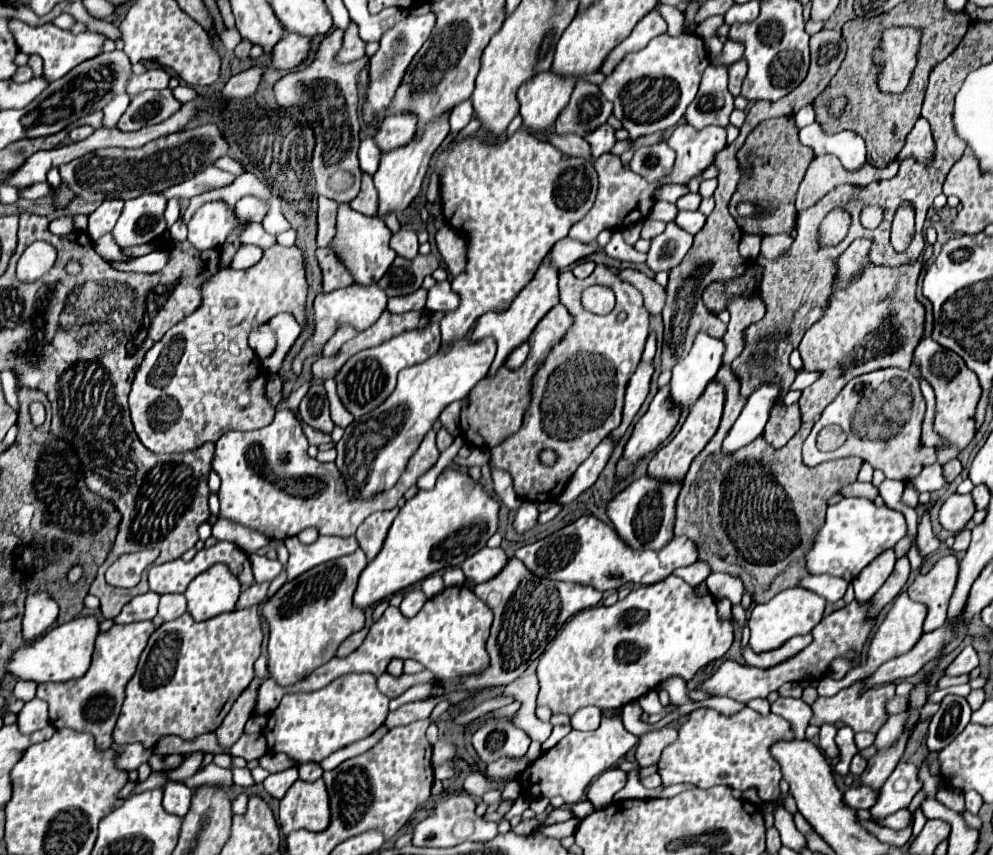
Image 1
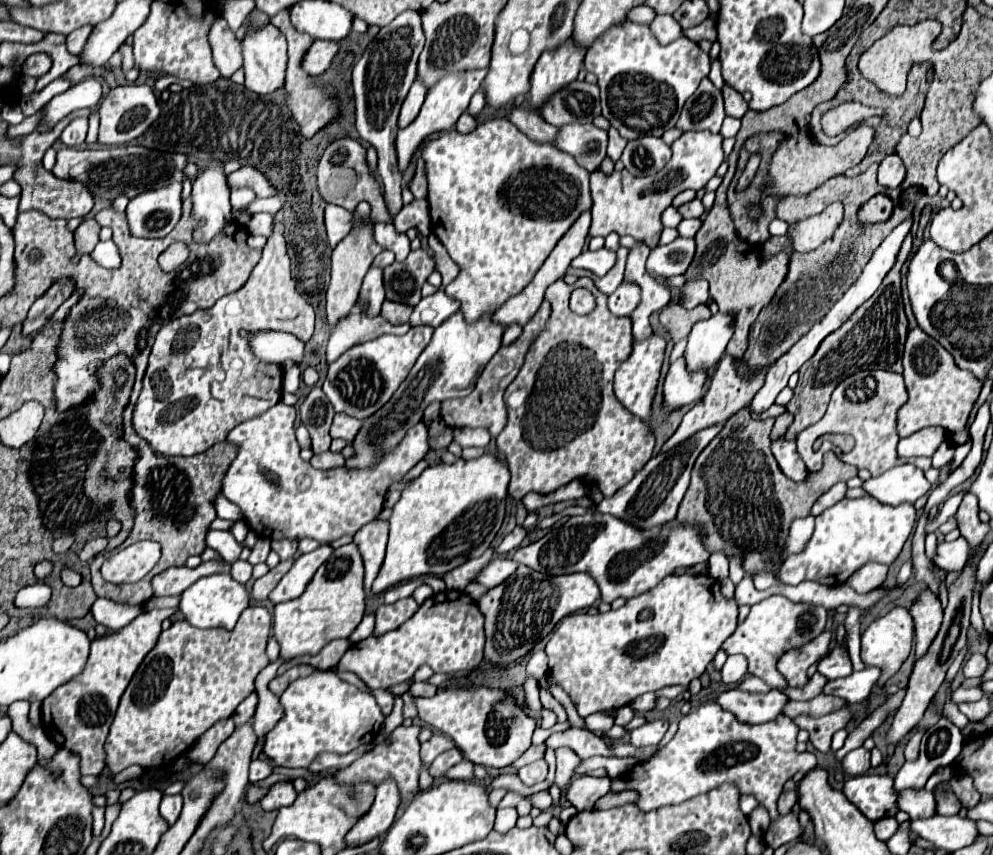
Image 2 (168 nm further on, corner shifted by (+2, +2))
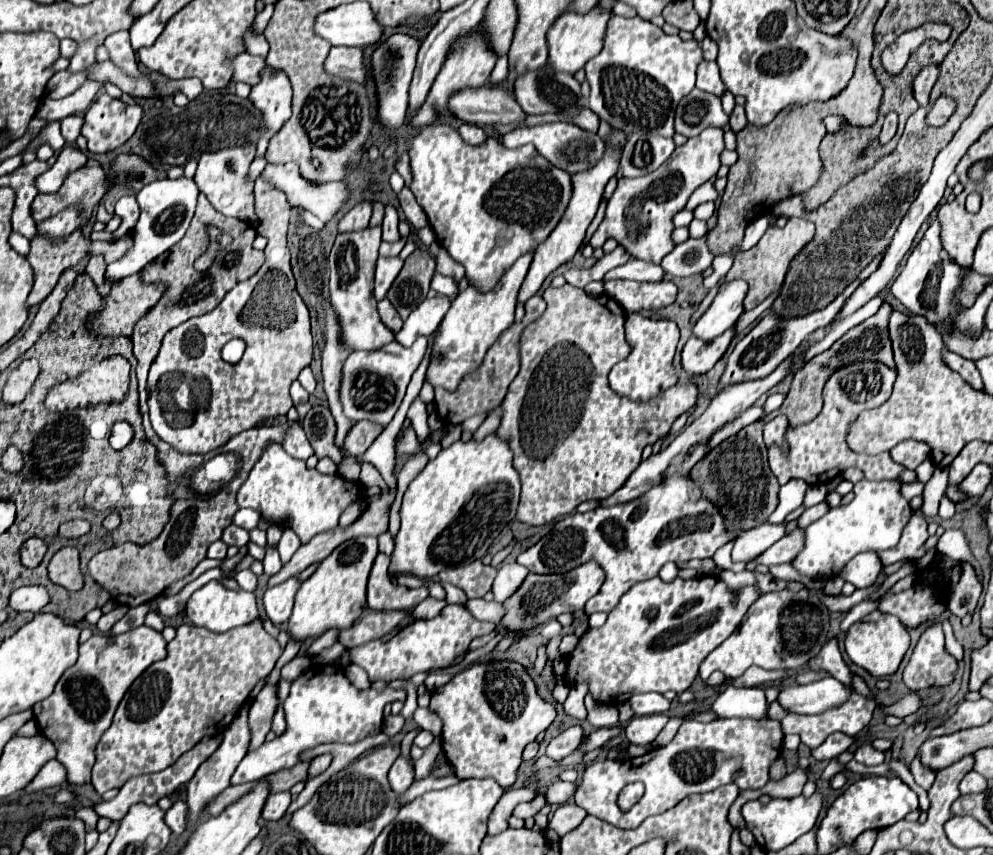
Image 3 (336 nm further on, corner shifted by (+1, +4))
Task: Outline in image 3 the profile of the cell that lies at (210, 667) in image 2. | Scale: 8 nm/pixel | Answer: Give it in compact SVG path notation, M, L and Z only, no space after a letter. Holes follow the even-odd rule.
M260 620L232 628L224 634L214 634L206 628L182 624L176 630L176 638L168 642L168 656L152 664L128 688L114 714L112 726L100 738L96 746L96 764L92 770L92 786L96 788L96 792L104 794L112 788L120 788L132 776L166 770L202 738L222 734L224 728L234 720L238 708L248 700L254 684L272 672L282 652L284 650L280 648L280 644L262 628Z

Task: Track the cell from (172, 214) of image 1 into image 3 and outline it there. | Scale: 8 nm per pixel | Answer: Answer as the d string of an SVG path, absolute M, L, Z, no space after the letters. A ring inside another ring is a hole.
M266 68L262 72L260 84L252 88L250 102L262 116L262 134L258 142L258 156L266 152L266 146L270 138L286 124L286 120L292 116L290 104L292 104L292 88L290 80L282 70Z

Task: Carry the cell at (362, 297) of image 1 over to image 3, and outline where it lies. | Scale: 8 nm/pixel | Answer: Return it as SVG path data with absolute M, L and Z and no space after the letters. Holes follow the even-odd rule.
M382 256L378 258L378 264L376 264L376 288L374 288L376 300L386 298L388 288L392 286L398 272L402 270L402 264L404 264L404 260L400 260L400 258L382 258Z

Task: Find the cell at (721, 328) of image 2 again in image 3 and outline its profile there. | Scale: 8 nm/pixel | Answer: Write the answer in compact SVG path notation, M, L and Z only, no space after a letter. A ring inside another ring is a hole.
M732 280L720 286L710 308L698 318L694 326L694 336L710 342L728 330L744 312L742 300L746 296L748 284L744 280Z

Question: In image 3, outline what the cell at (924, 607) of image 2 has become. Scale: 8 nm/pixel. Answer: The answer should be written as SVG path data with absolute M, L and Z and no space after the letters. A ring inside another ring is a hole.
M932 624L916 644L908 666L904 668L904 684L910 690L932 686L948 686L958 670L956 658L944 648L944 632L940 624Z

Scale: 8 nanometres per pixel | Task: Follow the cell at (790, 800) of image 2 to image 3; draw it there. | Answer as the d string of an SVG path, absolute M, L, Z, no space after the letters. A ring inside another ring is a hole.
M779 756L771 765L769 775L772 780L780 780L787 774L785 760Z

